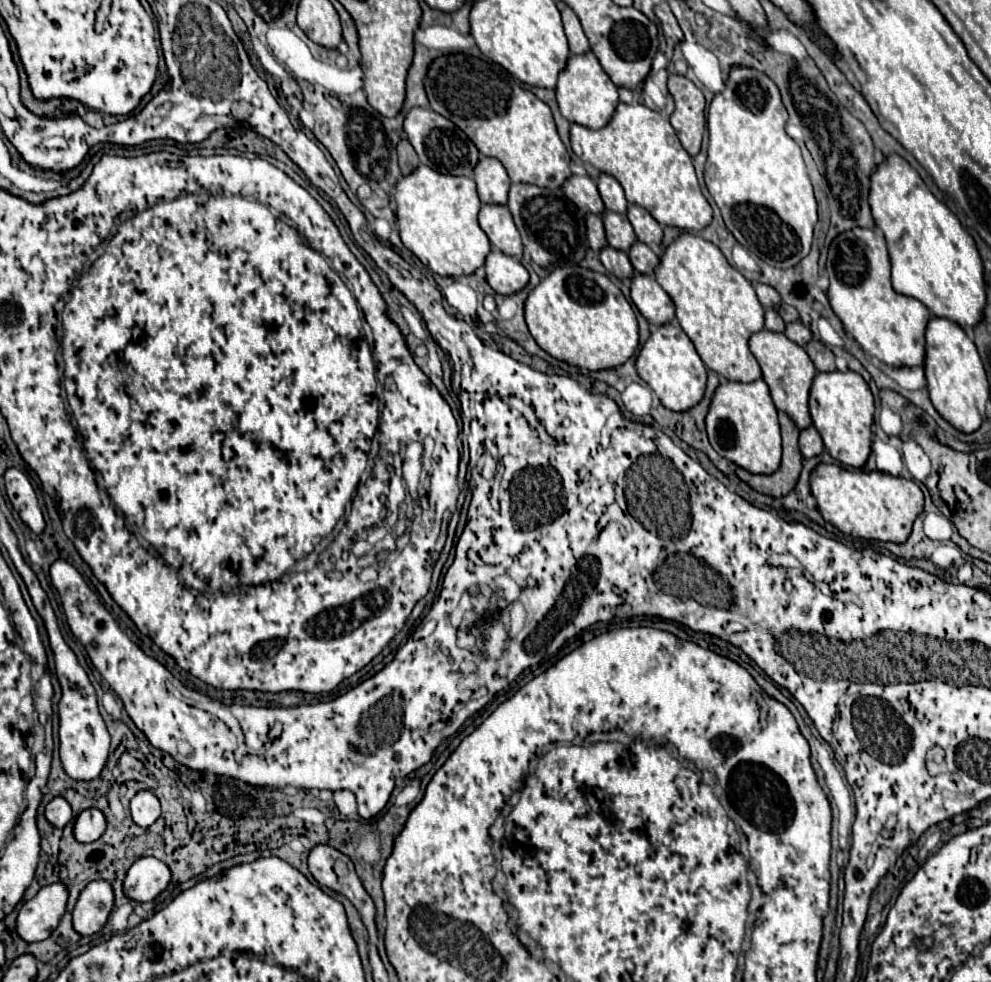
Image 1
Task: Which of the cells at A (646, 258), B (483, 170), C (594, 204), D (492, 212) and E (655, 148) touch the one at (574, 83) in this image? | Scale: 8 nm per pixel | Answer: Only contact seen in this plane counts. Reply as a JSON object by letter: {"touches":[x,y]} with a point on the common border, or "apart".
{"A":"apart","B":"apart","C":"apart","D":"apart","E":{"touches":[598,128]}}

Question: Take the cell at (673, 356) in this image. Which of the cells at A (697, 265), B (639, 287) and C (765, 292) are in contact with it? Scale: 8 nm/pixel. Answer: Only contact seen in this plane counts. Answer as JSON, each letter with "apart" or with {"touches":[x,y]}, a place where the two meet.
{"A":{"touches":[693,344]},"B":{"touches":[662,324]},"C":"apart"}

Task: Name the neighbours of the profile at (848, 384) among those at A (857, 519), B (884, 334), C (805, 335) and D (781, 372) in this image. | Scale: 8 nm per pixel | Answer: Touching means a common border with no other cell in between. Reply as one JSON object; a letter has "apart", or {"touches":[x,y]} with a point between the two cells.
{"A":{"touches":[850,467]},"B":"apart","C":"apart","D":{"touches":[808,400]}}

